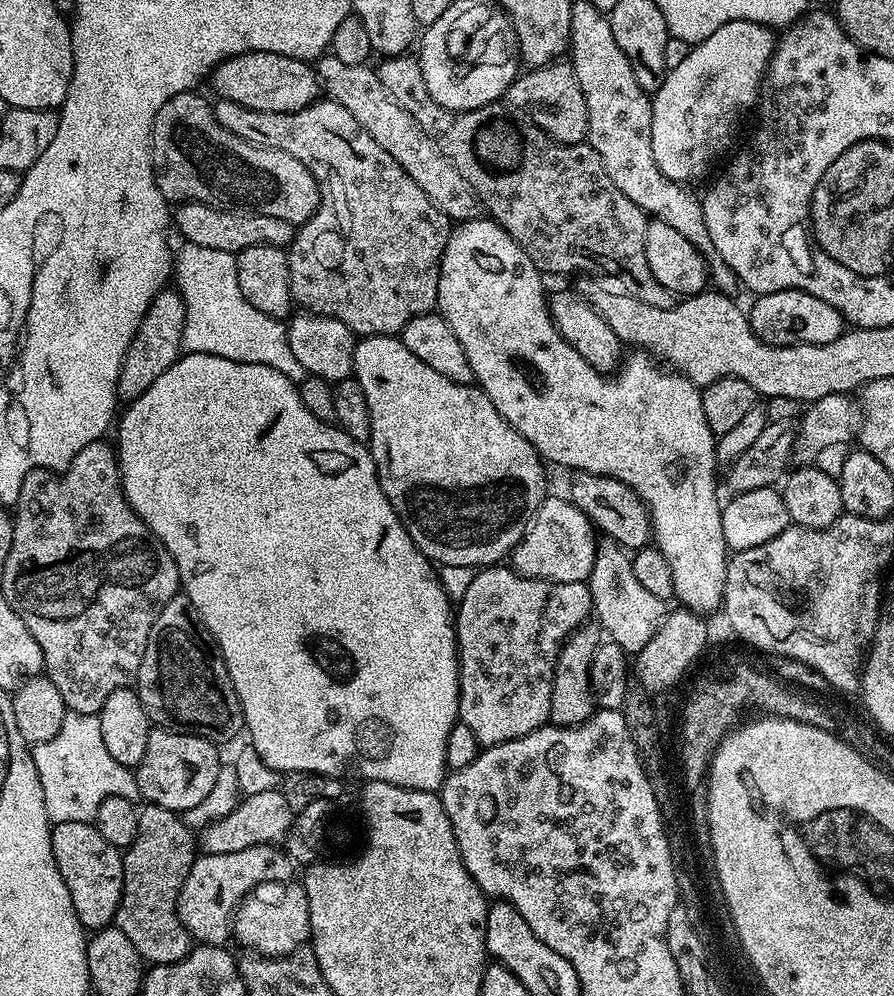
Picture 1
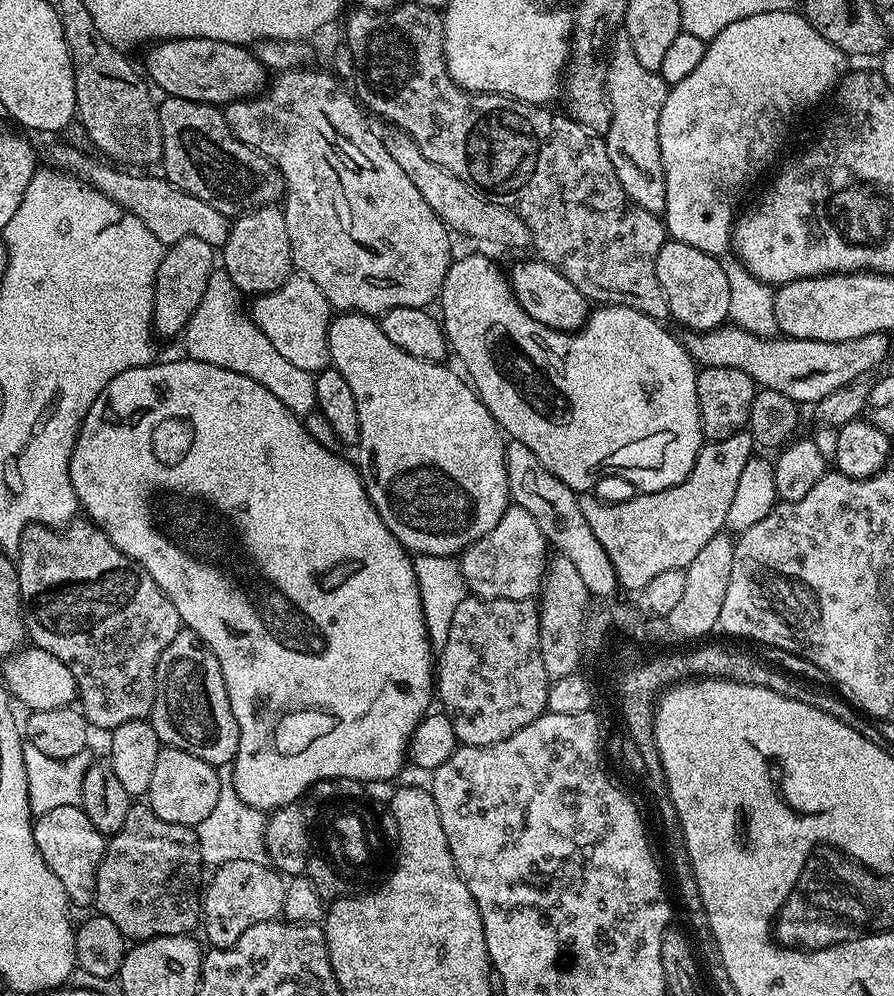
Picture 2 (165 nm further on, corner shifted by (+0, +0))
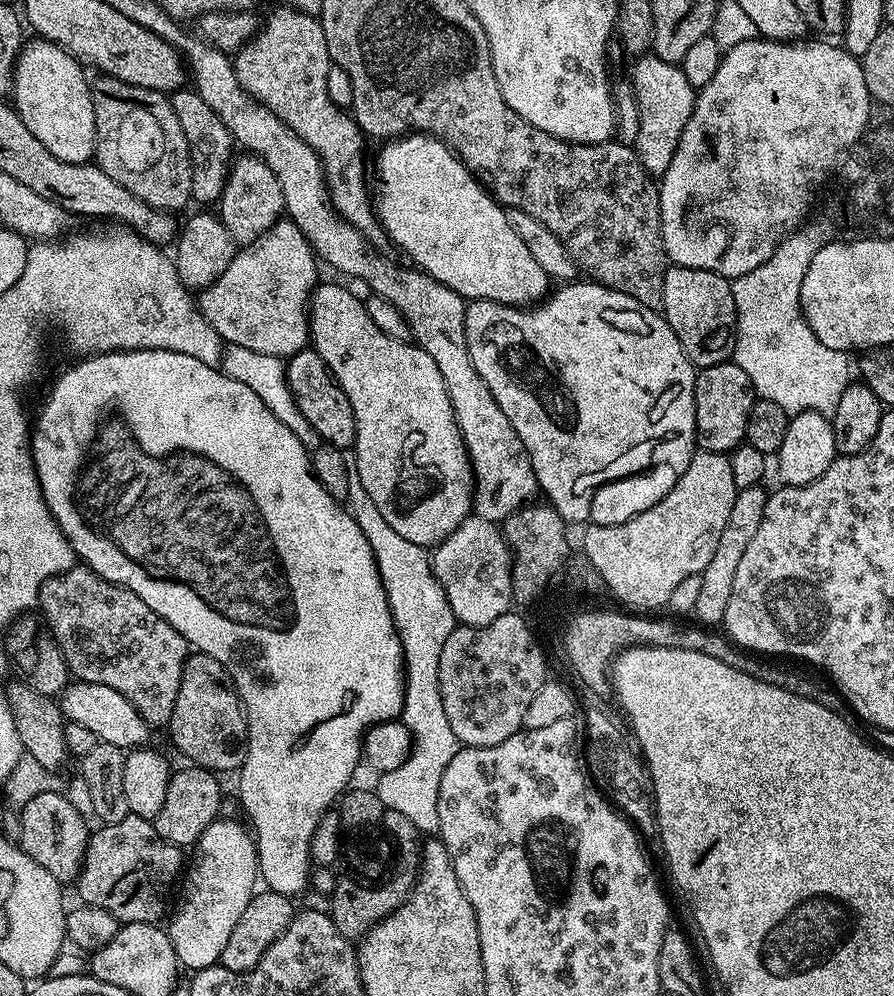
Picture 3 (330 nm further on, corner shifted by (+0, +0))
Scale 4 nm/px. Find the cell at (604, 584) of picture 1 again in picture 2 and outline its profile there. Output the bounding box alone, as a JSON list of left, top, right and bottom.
[504,440,618,597]

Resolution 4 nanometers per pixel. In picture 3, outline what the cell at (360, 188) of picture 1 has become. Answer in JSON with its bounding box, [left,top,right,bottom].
[234,6,382,241]

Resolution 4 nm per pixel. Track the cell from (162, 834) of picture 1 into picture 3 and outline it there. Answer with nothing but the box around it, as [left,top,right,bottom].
[74,814,182,925]

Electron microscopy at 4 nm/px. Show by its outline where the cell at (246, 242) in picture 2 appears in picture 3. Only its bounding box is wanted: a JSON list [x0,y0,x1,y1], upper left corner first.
[218,154,284,246]

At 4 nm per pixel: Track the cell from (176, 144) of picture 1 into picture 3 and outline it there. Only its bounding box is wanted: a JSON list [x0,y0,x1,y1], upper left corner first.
[171,90,234,206]

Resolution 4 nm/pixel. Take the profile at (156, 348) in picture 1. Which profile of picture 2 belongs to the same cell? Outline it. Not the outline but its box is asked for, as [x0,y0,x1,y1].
[152,238,217,337]

